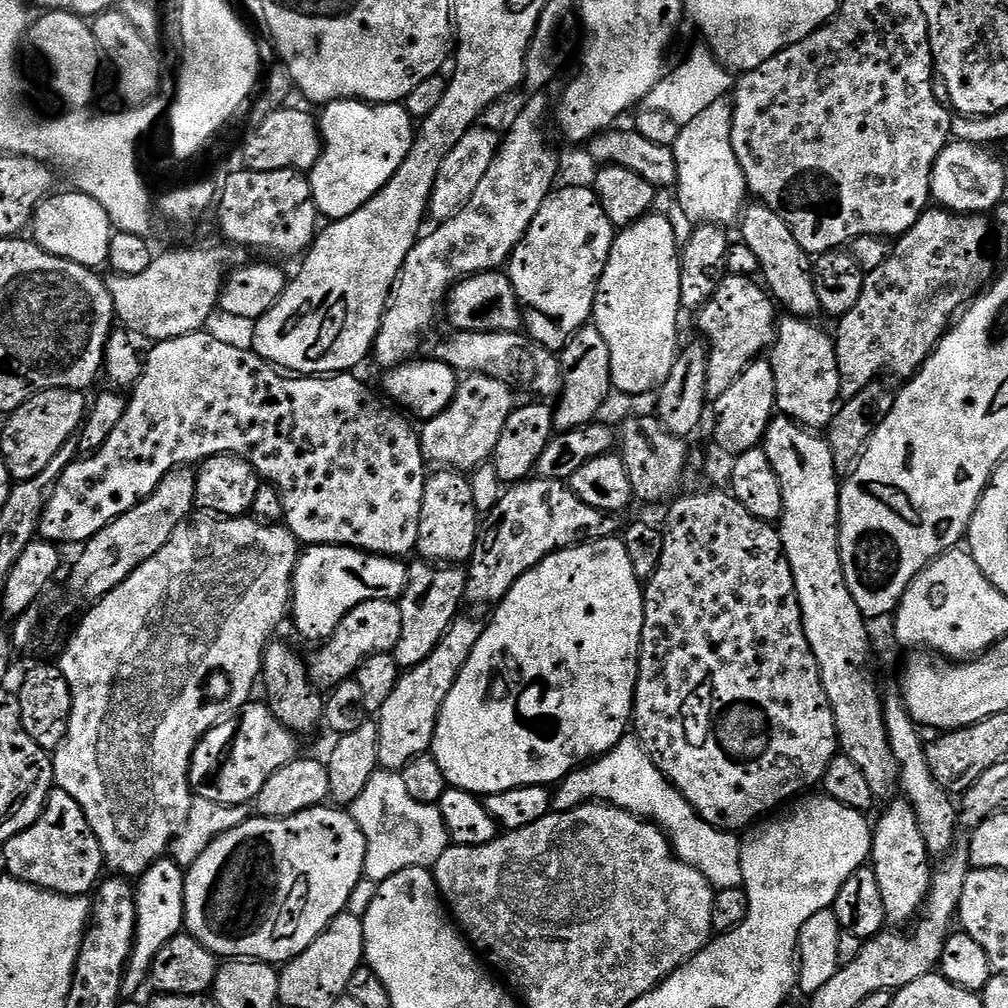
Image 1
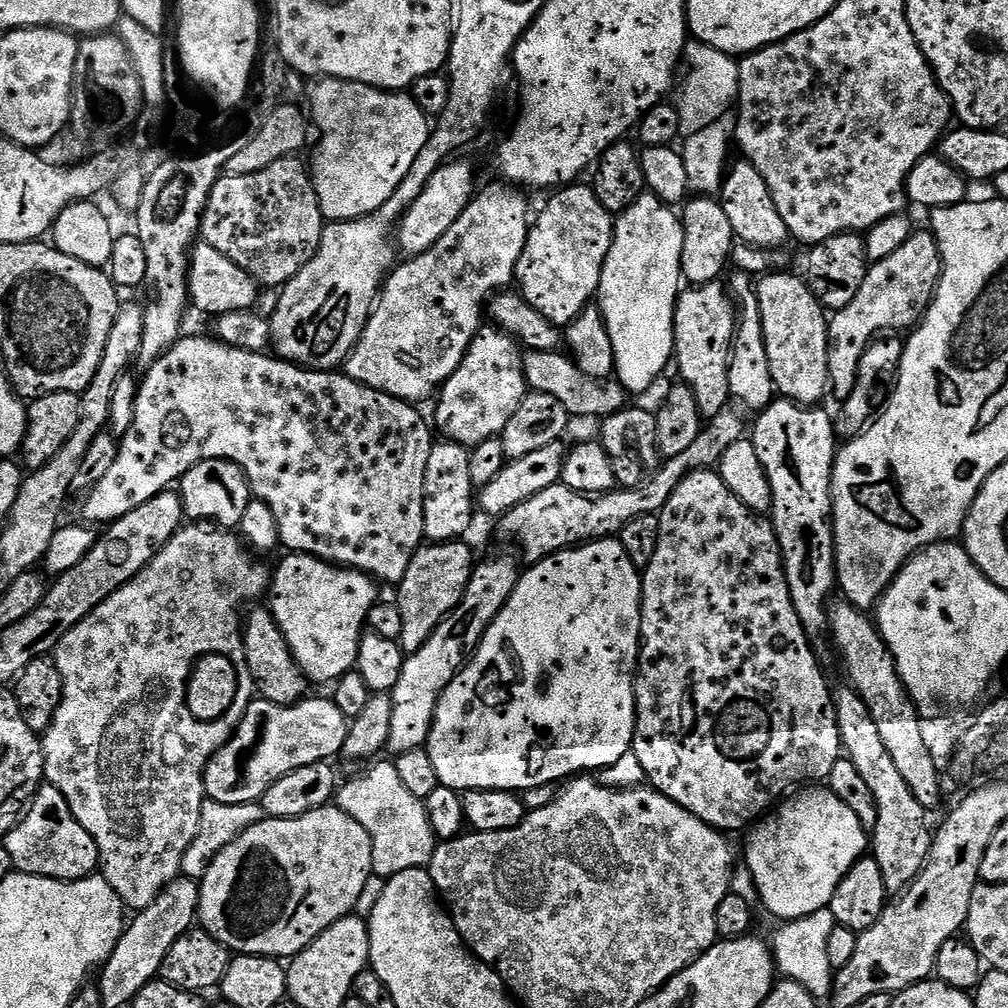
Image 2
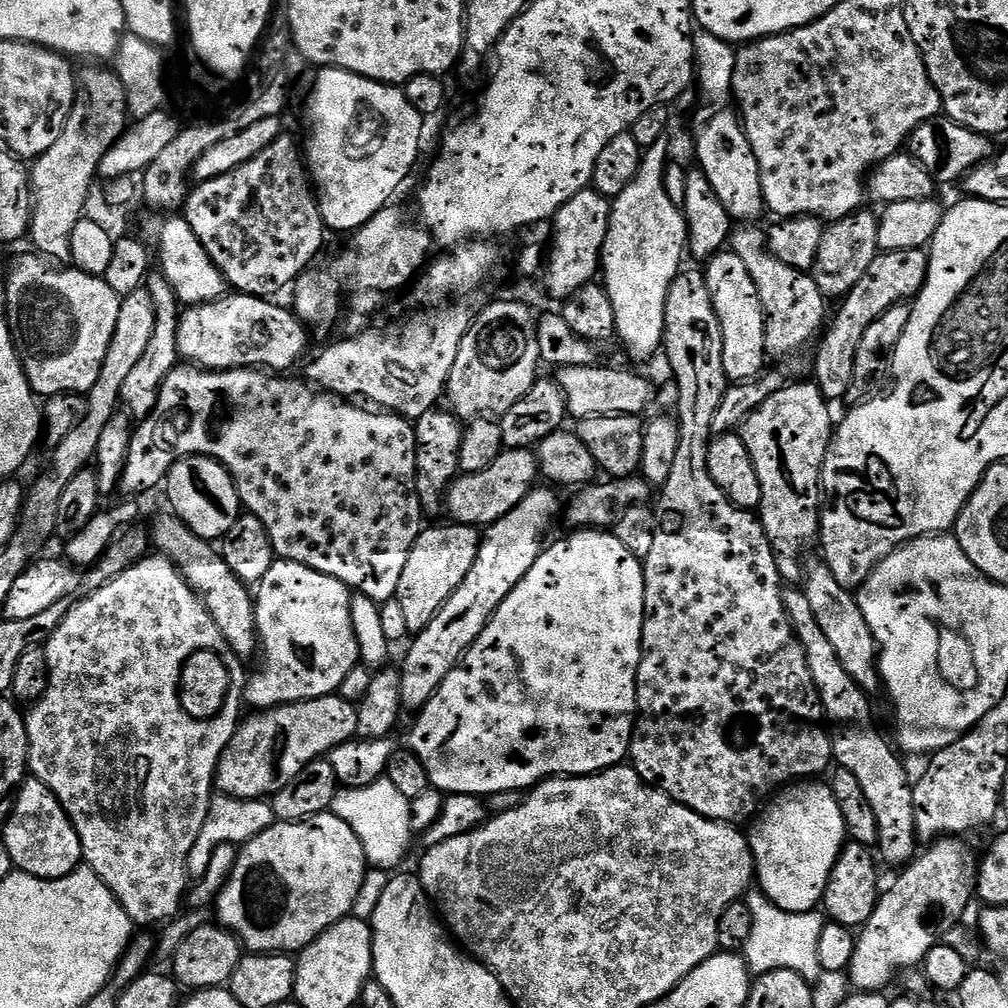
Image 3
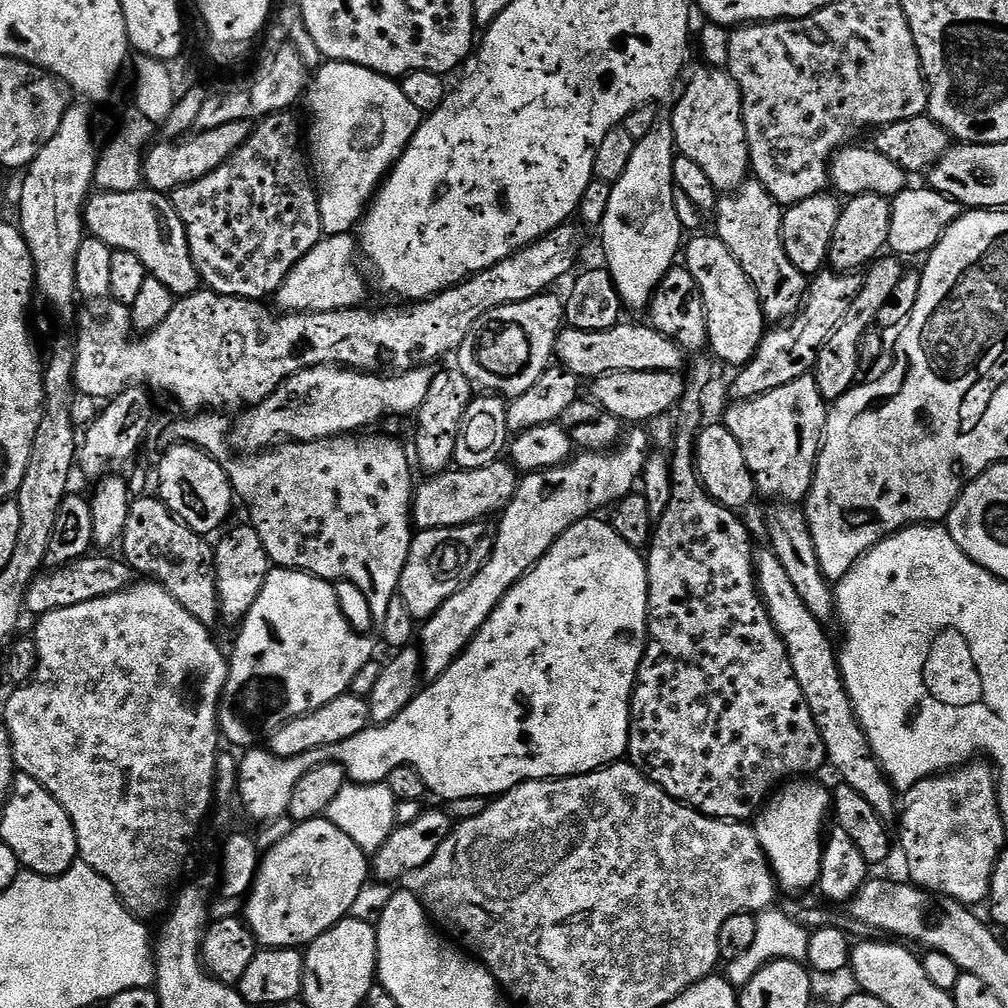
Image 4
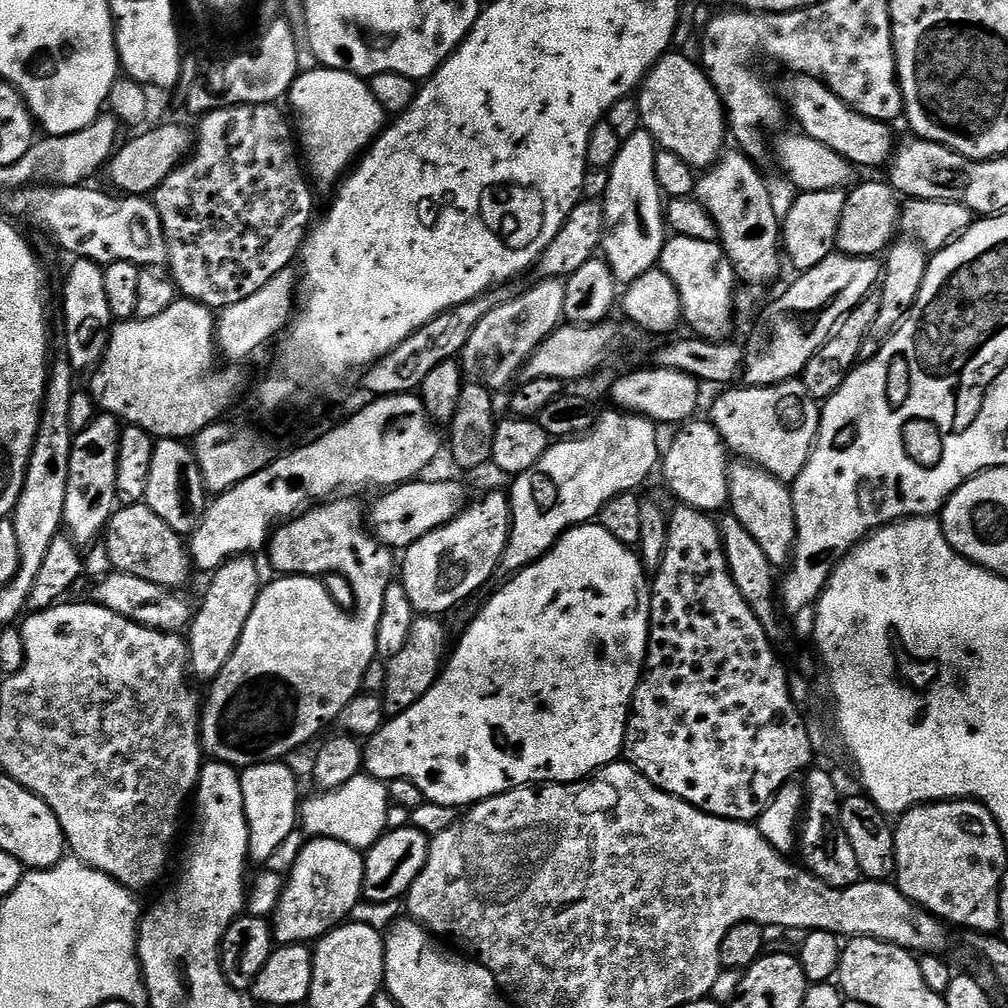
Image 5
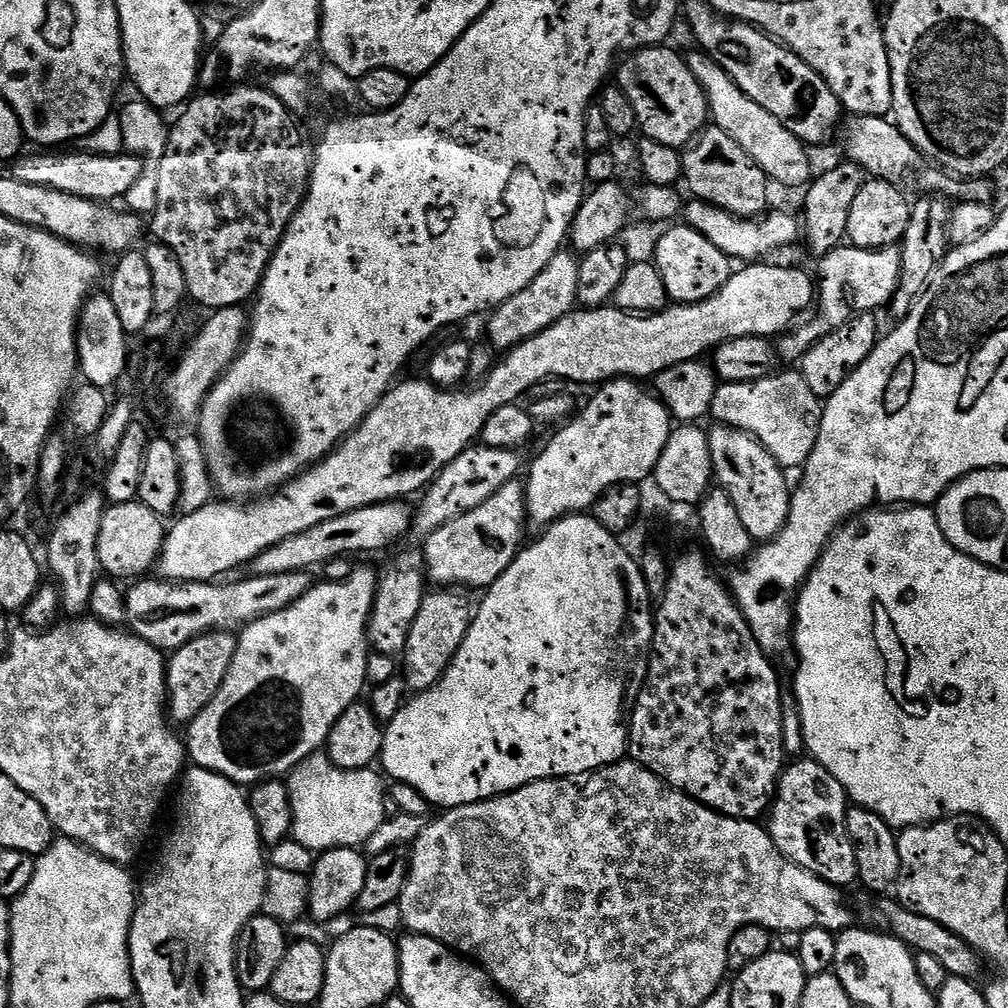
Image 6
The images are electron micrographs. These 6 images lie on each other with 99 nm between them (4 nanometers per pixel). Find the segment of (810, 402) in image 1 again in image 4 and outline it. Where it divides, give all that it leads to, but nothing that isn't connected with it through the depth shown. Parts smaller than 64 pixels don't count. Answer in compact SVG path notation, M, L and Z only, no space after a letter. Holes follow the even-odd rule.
M755 178L745 180L744 185L736 191L721 195L714 213L715 235L719 236L720 241L728 247L730 254L734 254L738 266L746 270L746 278L750 278L764 308L764 319L772 326L779 326L799 314L804 307L804 301L808 298L810 287L809 277L801 273L788 257L783 240L784 213L785 209L768 193L766 186L762 186Z

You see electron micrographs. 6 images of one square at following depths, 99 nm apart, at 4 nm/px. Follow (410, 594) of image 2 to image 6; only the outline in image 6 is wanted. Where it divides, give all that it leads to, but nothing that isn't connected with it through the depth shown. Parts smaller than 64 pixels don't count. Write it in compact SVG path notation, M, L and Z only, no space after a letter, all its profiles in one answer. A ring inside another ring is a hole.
M519 479L506 482L494 498L486 498L482 506L446 522L424 541L423 571L427 579L436 586L460 586L469 584L472 588L487 590L520 553L526 529L528 507L524 497L524 484Z

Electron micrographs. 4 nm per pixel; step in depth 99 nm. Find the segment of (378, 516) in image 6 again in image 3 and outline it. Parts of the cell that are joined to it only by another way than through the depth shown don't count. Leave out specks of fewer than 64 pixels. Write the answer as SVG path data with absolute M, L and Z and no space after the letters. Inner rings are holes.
M509 448L494 458L494 462L478 473L461 474L453 480L446 497L446 512L455 523L473 526L487 526L498 522L522 498L537 487L540 476L540 461L537 453L531 448Z

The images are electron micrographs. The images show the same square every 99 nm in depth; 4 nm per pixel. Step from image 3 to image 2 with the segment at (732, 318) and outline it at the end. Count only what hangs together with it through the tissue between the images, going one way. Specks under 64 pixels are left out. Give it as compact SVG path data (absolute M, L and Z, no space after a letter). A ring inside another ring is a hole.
M739 271L734 276L730 288L738 297L738 323L736 326L736 338L732 342L732 359L728 366L728 391L733 401L741 400L746 407L753 408L753 413L759 414L772 403L777 395L777 390L774 386L774 378L770 378L770 362L766 358L766 338L762 334L762 314L760 313L760 303L755 291L753 291L753 277Z

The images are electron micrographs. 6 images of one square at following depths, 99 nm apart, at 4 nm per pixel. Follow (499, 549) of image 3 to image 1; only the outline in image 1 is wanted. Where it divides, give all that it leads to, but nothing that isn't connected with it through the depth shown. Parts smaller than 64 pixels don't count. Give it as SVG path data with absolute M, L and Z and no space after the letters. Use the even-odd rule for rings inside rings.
M461 614L446 630L442 642L434 646L434 654L418 666L407 669L401 675L398 686L386 706L378 713L380 741L378 742L379 767L384 770L399 770L411 760L425 755L432 747L436 733L436 724L440 720L440 711L446 702L446 694L454 686L458 674L466 666L478 638L482 638L485 621L475 620L472 616Z

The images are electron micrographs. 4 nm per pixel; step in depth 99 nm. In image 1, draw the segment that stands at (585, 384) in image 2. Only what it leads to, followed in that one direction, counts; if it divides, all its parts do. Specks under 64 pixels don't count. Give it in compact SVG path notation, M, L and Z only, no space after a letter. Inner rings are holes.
M453 331L434 352L435 359L449 364L457 374L493 376L524 392L533 392L536 398L559 397L562 388L560 362L557 353L534 342L523 331L518 332L458 332Z

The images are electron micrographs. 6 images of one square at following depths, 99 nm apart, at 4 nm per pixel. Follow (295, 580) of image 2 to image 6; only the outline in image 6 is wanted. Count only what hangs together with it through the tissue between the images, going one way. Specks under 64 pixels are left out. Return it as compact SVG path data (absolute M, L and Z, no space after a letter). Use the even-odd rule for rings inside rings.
M353 576L349 580L339 582L313 583L308 592L299 596L293 604L269 616L253 620L239 633L236 653L230 662L230 670L226 674L218 694L214 694L214 698L206 706L206 710L202 710L202 714L198 714L198 718L194 718L186 728L186 732L188 732L188 736L186 735L186 752L195 767L222 774L241 786L257 786L264 781L287 777L292 769L297 768L307 756L317 755L327 745L328 735L334 726L334 722L338 722L338 718L342 718L345 710L361 699L360 691L366 688L366 662L370 655L368 622L364 618L356 620L356 615L360 612L360 600L366 599L365 601L367 601L370 592L360 587L362 587L362 580Z

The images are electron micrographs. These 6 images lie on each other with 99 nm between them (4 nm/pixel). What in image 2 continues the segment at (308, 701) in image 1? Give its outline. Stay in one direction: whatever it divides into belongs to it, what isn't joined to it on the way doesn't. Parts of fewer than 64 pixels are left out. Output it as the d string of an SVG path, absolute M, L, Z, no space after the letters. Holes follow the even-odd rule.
M260 606L249 607L242 620L244 637L242 659L250 670L253 689L261 700L269 700L275 704L299 704L309 695L308 675L298 666L298 662L294 658L278 622L272 617L271 611L267 607L256 607Z

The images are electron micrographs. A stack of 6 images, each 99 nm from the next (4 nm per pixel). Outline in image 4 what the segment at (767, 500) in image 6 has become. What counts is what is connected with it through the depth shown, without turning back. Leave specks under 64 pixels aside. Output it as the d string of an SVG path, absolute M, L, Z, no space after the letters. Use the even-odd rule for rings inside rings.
M780 502L769 510L764 524L768 527L767 543L778 558L778 562L782 562L782 567L790 577L790 583L794 585L794 590L798 590L802 602L806 602L810 614L814 614L814 618L821 622L835 621L836 593L833 585L822 574L822 566L818 566L818 552L814 550L814 538L808 529L807 515L799 507Z

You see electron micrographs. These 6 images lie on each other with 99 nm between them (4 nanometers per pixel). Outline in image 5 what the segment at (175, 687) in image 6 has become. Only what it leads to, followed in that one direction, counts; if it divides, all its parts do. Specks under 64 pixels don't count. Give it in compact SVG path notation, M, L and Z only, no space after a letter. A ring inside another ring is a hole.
M251 555L236 556L211 573L209 580L212 581L204 592L204 601L195 609L186 632L186 643L191 671L200 680L211 682L216 679L226 662L230 662L230 654L234 654L242 638L242 630L246 630L250 610L254 610L254 602L258 602L262 587L260 568L252 560L255 559Z

